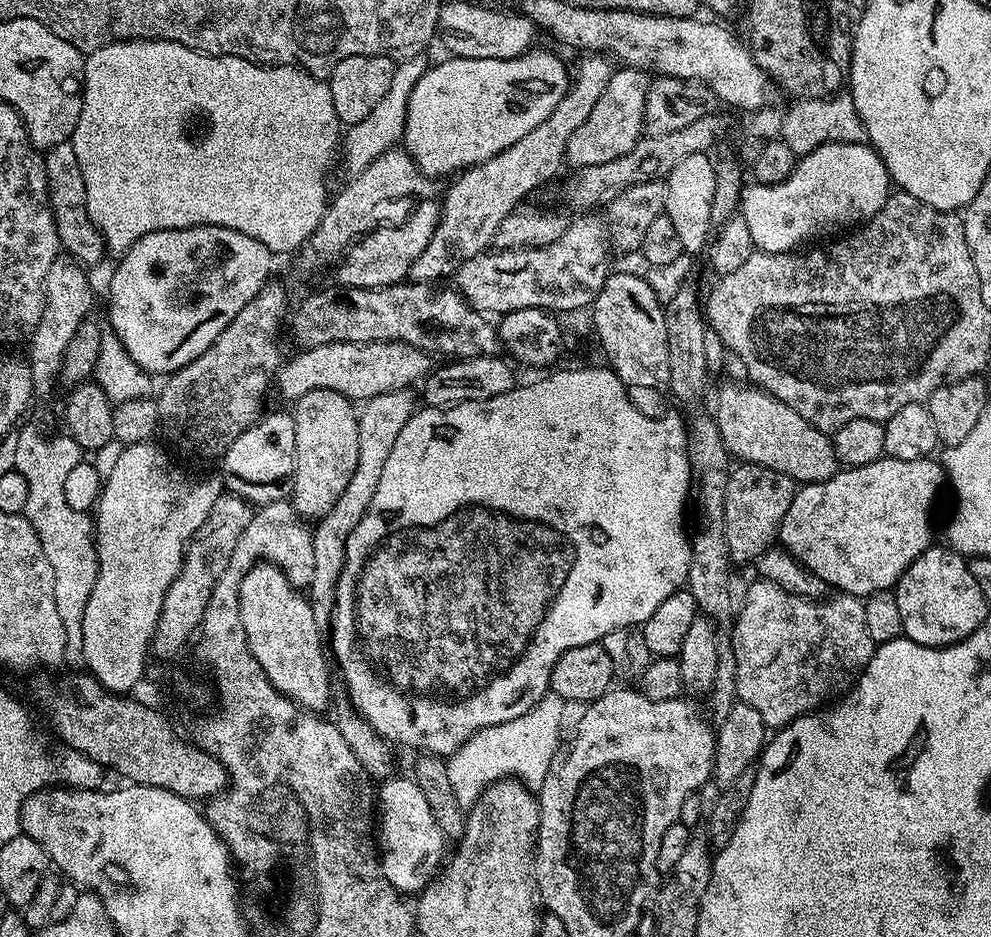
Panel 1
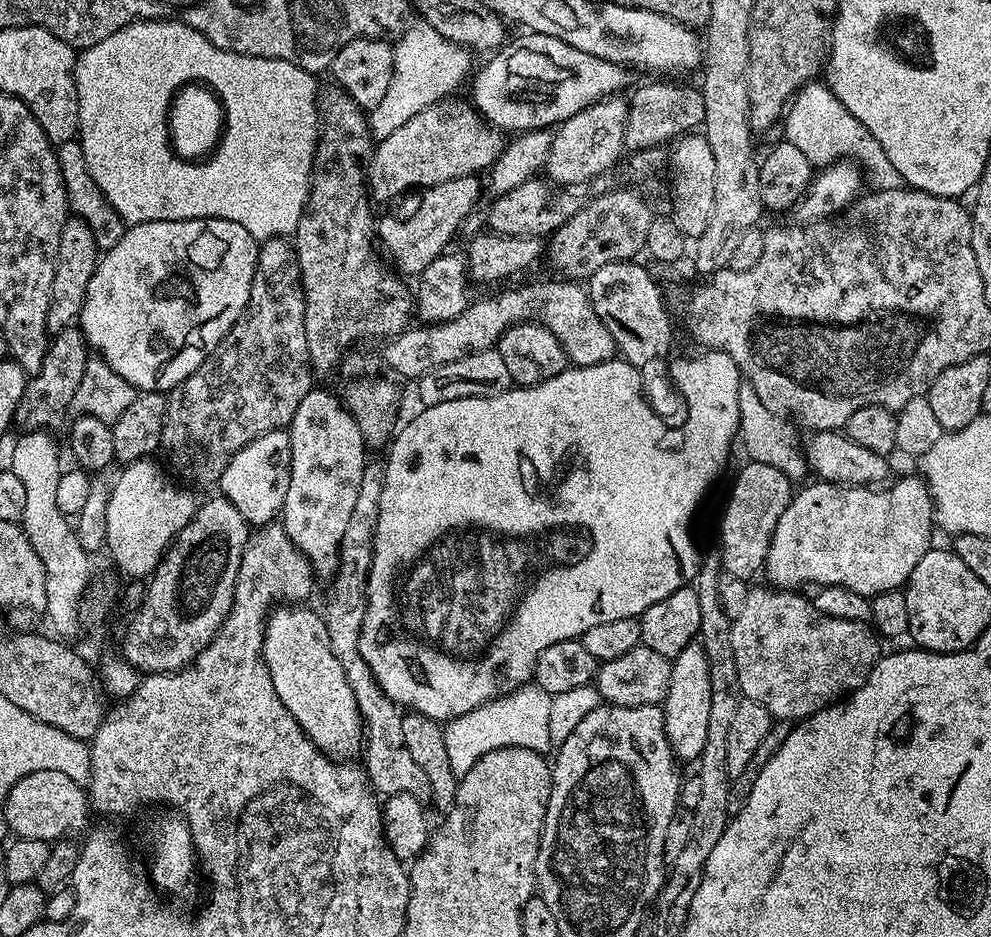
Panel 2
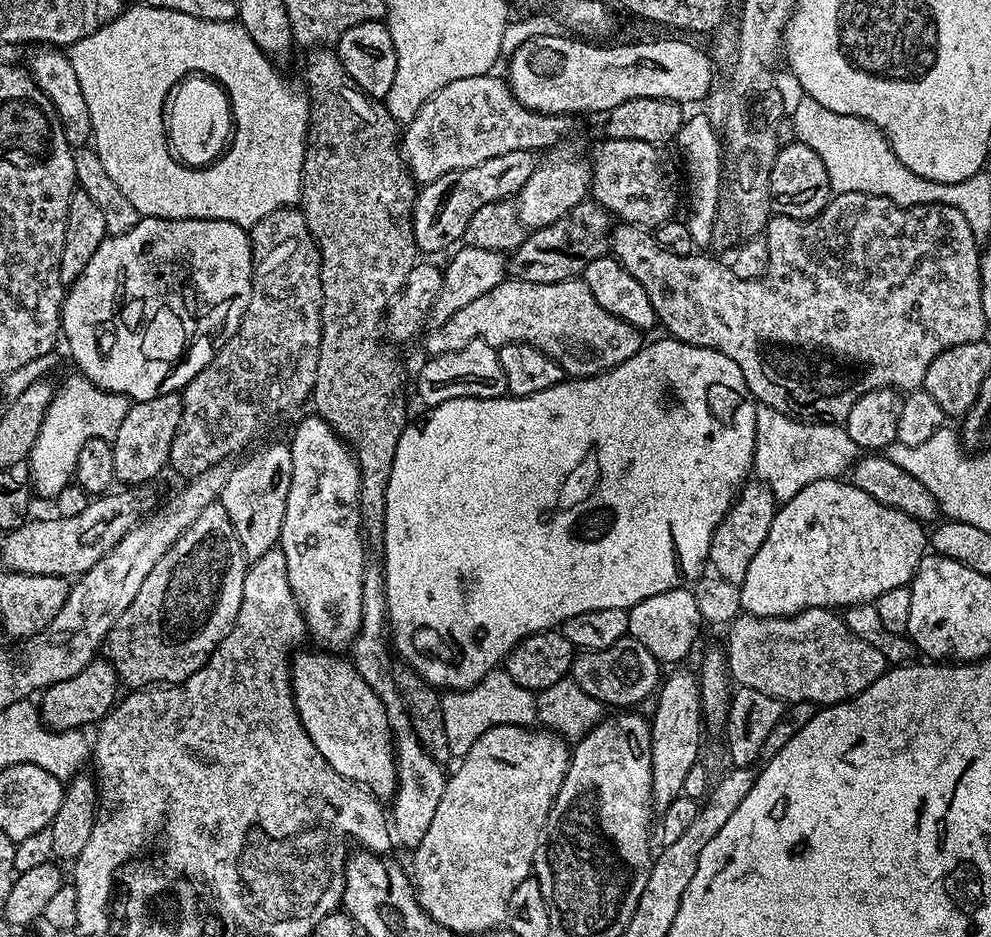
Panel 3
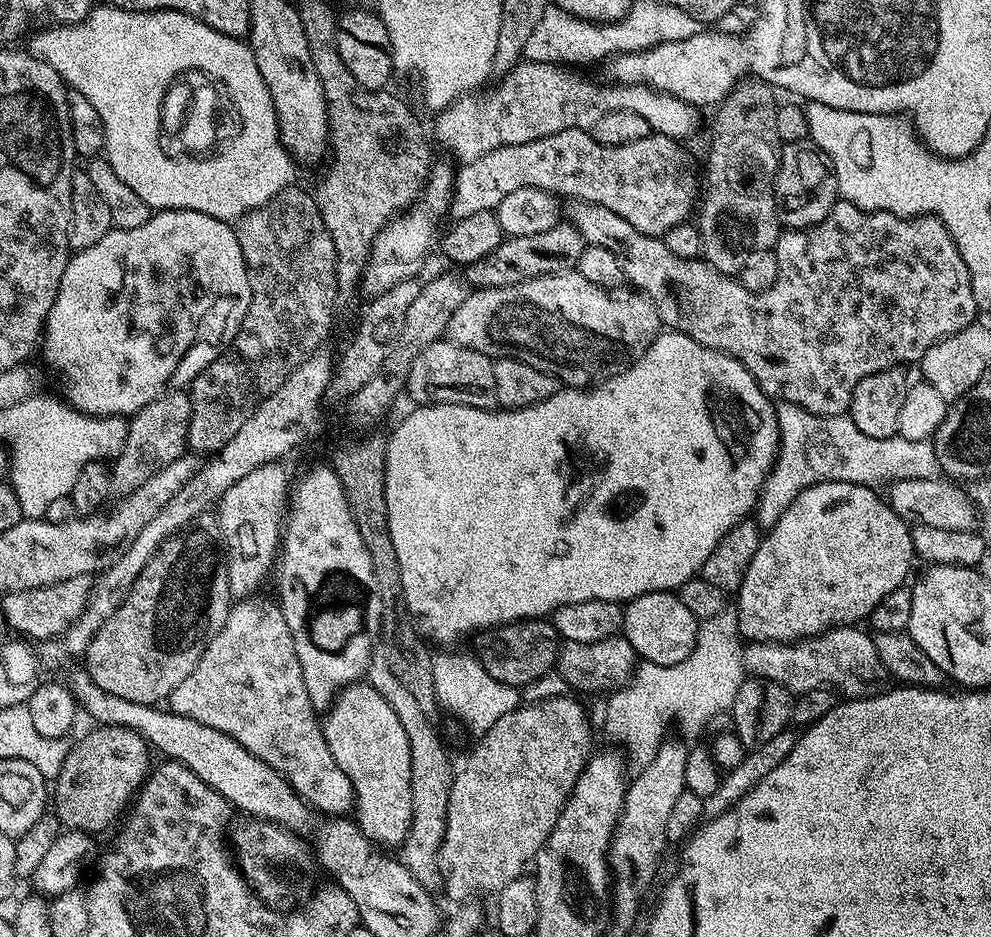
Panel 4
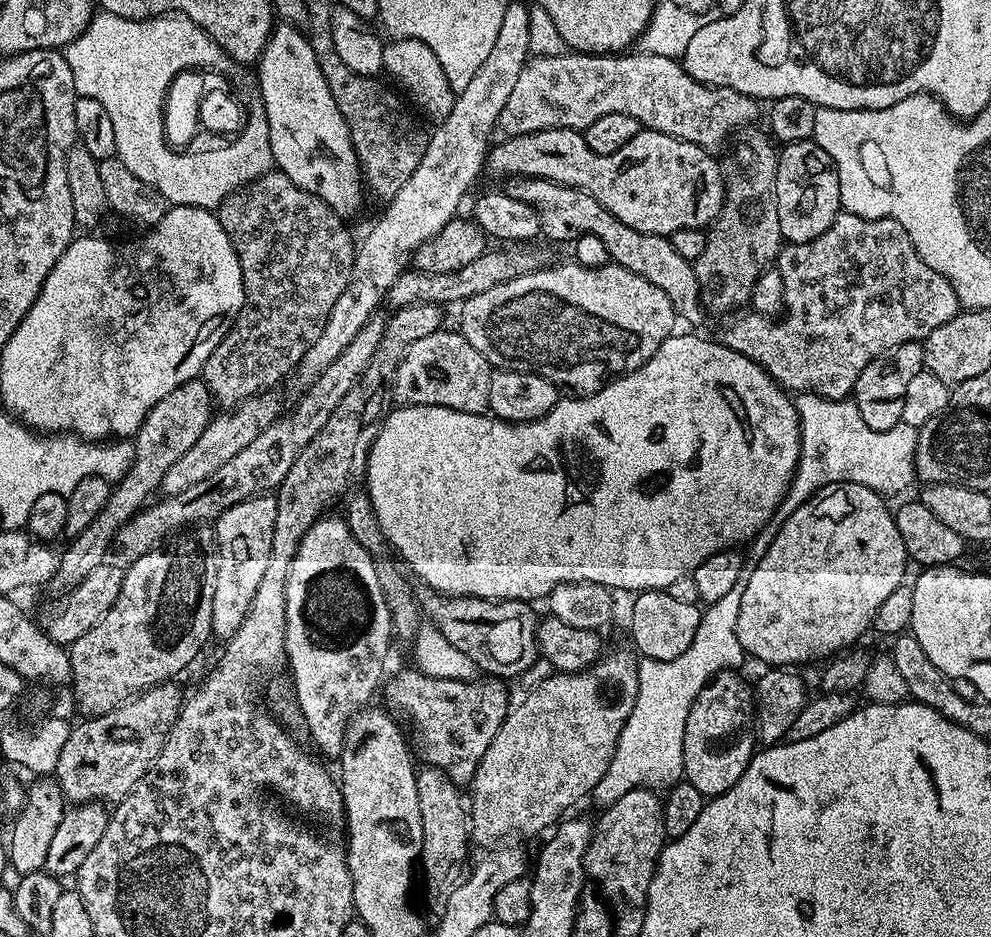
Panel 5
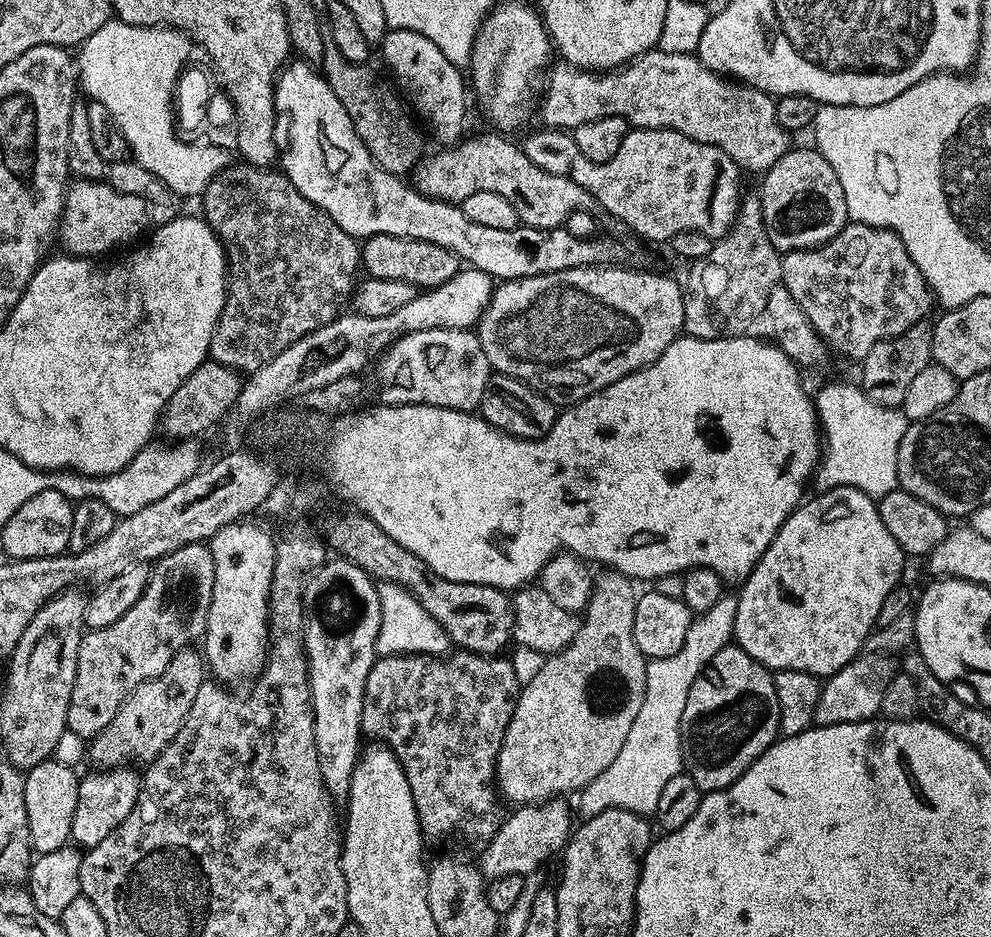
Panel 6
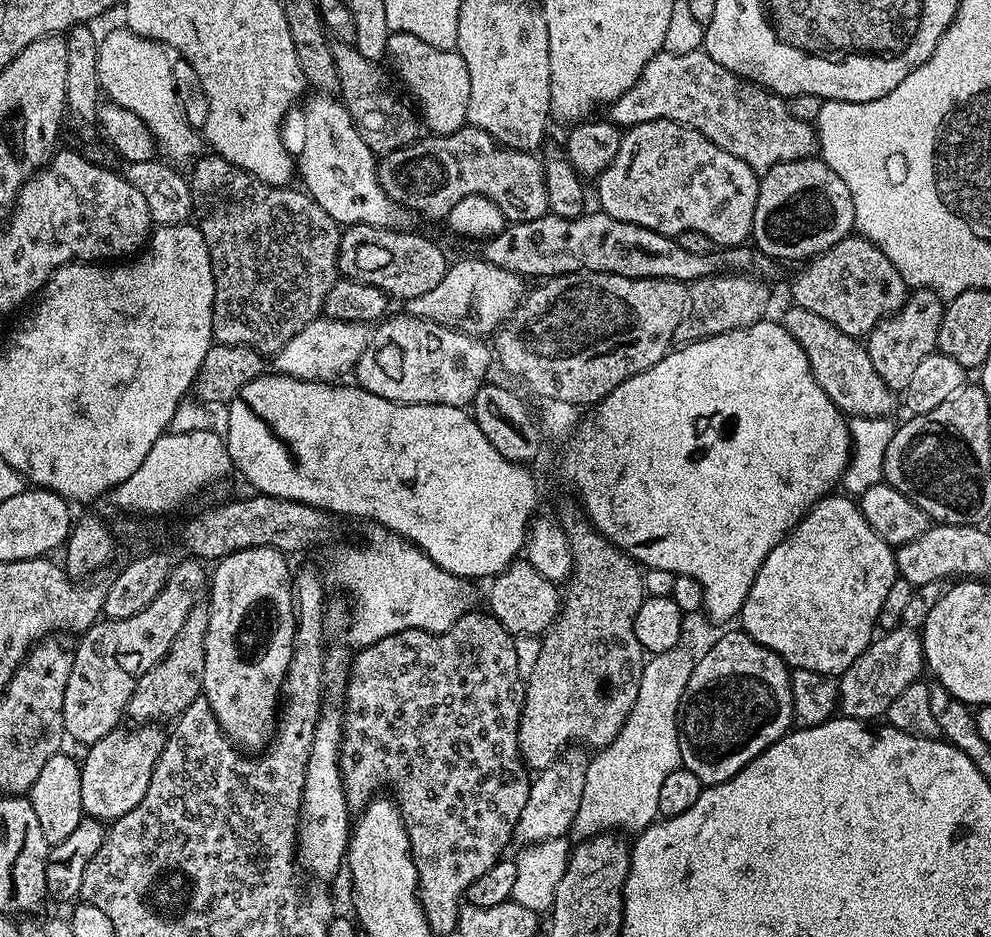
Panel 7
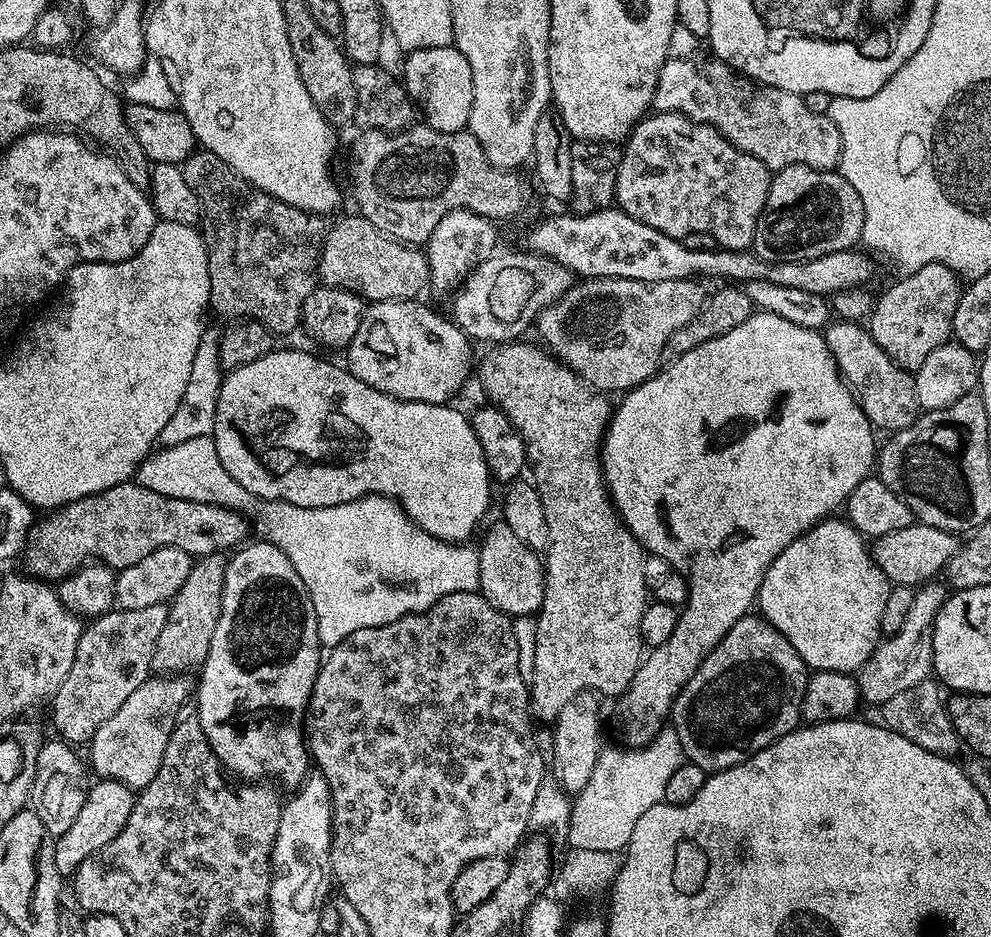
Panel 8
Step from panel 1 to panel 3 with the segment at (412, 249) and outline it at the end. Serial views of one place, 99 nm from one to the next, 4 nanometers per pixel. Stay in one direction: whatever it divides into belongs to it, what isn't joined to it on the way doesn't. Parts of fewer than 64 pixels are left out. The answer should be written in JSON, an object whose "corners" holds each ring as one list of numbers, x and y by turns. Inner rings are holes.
{"corners":[[510,150,510,154,486,158,486,162,478,162,478,166,448,172,442,178,423,185,417,191,416,204,412,208,412,233,417,249,421,253,440,252,450,247,455,240,463,241,470,218,474,218,474,214,478,214,486,202,507,200,519,194,522,186,526,186,526,178,534,174,537,166,537,153]]}

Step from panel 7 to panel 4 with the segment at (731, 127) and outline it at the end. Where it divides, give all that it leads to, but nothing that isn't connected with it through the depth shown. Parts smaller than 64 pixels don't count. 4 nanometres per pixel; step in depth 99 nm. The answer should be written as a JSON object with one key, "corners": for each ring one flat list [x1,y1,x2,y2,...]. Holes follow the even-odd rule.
{"corners":[[521,62,515,64,489,92,477,91,455,100,439,113,436,120,436,140,453,156,456,162,477,160,482,154,490,154,490,150,498,150,502,146,518,146,518,142,534,142,534,138,546,138,550,134,558,134,567,128,590,130,602,114,610,114,614,110,634,110,641,118,646,118,649,129,653,133,668,136,672,140,687,141,687,136,696,132,700,124,701,109,692,104,682,102,665,92,654,90,645,84,595,84,592,80,583,80,580,72,569,70,558,64,534,64]]}

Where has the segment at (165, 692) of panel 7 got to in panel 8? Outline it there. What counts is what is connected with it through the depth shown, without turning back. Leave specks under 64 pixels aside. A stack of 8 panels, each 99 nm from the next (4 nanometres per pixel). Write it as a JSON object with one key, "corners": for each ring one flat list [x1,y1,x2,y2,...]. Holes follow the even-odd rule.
{"corners":[[223,555,202,556,193,563,186,582,182,582,182,590,178,590,178,594,168,604,166,626,162,626,162,634,158,634,152,655,153,673,176,674,188,670,184,668,196,670,203,665,222,610,225,574,226,560]]}

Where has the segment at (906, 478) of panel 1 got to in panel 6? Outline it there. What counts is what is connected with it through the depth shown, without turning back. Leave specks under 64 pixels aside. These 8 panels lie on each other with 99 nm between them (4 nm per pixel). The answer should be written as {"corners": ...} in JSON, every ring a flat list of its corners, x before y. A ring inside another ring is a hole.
{"corners":[[830,488,821,491,820,496,805,499,799,508,795,508,782,522,778,534,770,542,766,554,754,566,754,570,739,585,740,592,736,596,736,617,734,618,734,630,732,631,734,642,750,658,757,660,763,668,769,670,802,670,809,672,817,678,827,678,842,670,844,666,853,659,861,655,862,649,868,640,868,636,877,627,882,602,886,602,886,594,894,590,900,583,900,575,904,572,904,560,906,553,894,542,894,537,890,535,890,530,882,523,882,514,880,513,877,501,866,495,857,488]]}

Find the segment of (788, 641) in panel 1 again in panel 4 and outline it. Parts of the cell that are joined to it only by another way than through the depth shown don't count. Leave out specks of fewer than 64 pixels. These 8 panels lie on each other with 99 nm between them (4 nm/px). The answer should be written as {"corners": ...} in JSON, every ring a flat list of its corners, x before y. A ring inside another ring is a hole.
{"corners":[[860,626,830,628,816,636,807,636,804,640,793,640,787,644,758,644,748,642,744,647,744,667,753,677,778,682,793,694,812,691,815,688,830,688,841,697,850,700,861,700,867,696,877,696,885,691,890,677,886,666,882,666,882,658,878,658,878,650,874,650,872,636,863,632]]}

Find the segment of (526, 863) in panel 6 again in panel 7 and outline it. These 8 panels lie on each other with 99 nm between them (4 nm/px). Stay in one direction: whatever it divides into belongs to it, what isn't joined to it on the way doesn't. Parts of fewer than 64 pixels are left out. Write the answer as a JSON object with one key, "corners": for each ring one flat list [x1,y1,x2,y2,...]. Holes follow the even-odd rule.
{"corners":[[572,746,561,752,550,766,539,769,537,776,540,777,529,783,526,806,522,806,522,814,516,823,514,836,517,841,520,840,521,845,537,844,569,835,574,814,578,814,578,806,582,802,582,790,586,787,589,759,589,753,583,747]]}

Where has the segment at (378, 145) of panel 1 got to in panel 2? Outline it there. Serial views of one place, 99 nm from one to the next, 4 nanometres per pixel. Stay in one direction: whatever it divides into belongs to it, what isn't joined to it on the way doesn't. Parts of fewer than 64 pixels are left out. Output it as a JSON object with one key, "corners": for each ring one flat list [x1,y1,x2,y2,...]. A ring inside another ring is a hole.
{"corners":[[423,22,405,27,394,44,394,74,382,102,367,113,368,128,377,141,384,140,414,114,422,114,431,104,441,103,460,83,469,79,473,53,460,44,450,42,434,30,434,26]]}

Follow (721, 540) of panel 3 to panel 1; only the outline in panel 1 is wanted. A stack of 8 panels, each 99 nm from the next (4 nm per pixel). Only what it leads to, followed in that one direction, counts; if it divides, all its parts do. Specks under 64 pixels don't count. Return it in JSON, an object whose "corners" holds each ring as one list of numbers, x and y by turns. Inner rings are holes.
{"corners":[[737,463,726,482,726,546,730,546,733,565,751,565,767,548,773,547,782,518,790,510,798,491,797,481,761,464]]}

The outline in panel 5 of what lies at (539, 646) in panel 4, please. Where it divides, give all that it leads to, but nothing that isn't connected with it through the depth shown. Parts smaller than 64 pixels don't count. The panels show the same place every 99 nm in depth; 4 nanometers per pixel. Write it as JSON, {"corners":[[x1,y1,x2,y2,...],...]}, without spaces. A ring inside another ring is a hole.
{"corners":[[424,586,418,592,418,603,422,609,423,615,430,619,431,627,438,629,442,634,442,638,446,638,446,642,450,642,450,646,454,646,454,650,458,650,462,654,466,654,466,658,470,658,470,662,474,662,474,666,481,673,487,674,492,678,518,678,526,670,530,670,530,666,534,666,534,662,538,658,538,649,536,647,536,625,538,623,538,615,531,603,526,600,477,600,475,598,445,598,432,591,431,588]]}

